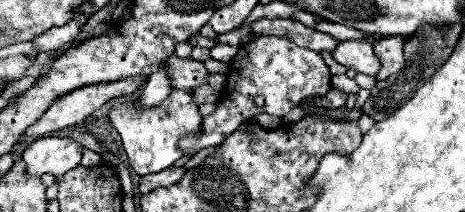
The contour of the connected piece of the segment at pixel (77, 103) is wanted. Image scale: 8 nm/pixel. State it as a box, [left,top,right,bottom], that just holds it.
[26,76,144,138]

